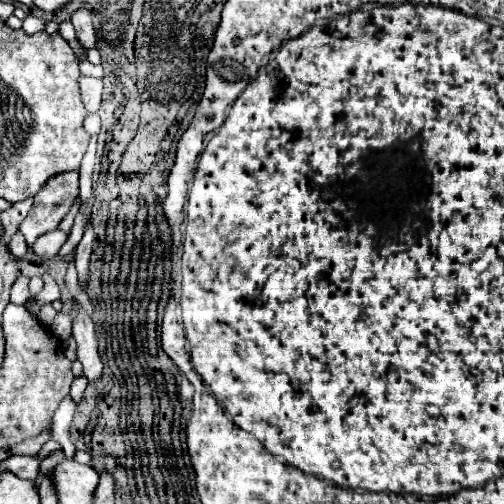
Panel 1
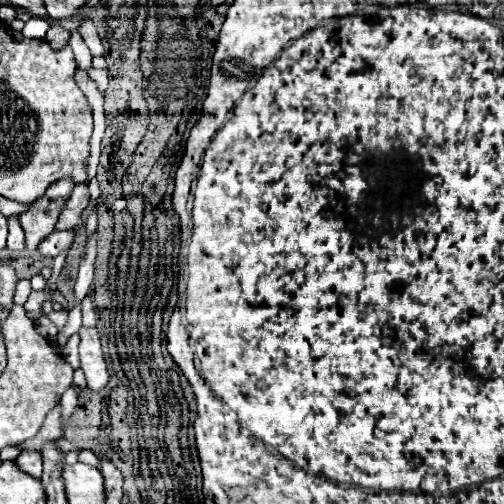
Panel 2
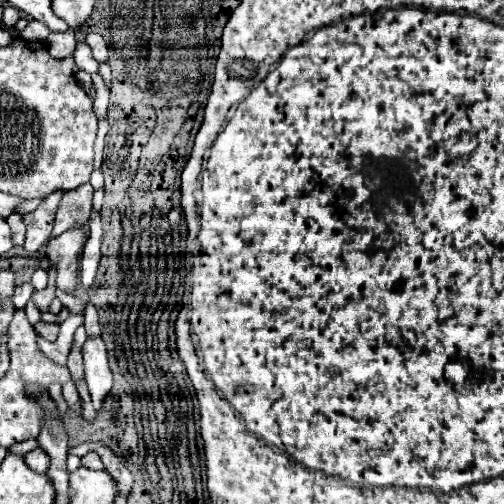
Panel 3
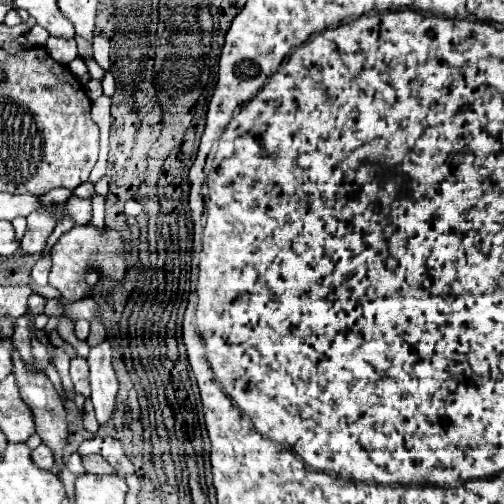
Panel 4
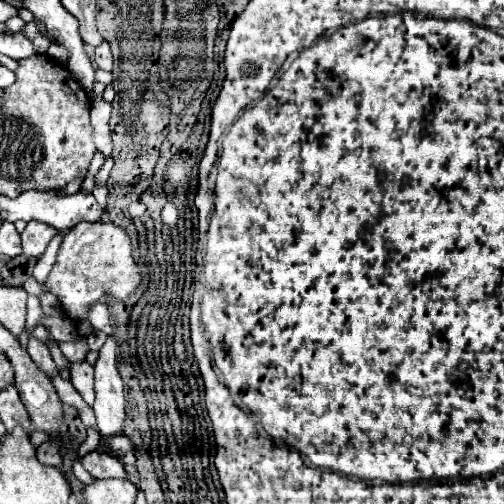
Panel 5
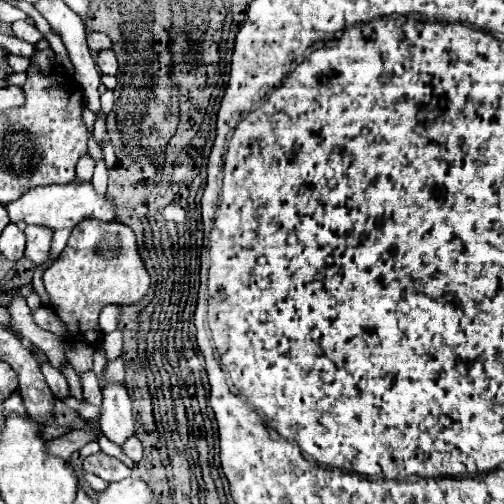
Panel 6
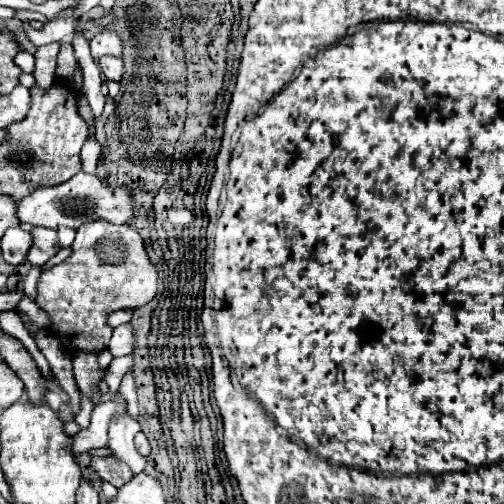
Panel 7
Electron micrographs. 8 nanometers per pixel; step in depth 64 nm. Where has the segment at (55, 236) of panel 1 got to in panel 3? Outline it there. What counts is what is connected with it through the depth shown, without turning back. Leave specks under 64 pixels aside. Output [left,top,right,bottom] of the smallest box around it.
[46,228,90,294]

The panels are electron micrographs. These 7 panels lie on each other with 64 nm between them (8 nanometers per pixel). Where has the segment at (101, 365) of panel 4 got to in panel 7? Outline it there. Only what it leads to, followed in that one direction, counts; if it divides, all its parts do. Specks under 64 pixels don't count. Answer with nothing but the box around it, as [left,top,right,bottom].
[108,324,148,474]

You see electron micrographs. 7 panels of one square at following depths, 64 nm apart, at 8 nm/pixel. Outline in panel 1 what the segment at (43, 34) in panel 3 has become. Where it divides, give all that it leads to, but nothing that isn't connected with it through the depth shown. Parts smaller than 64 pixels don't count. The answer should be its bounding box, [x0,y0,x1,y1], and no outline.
[22,14,46,34]

